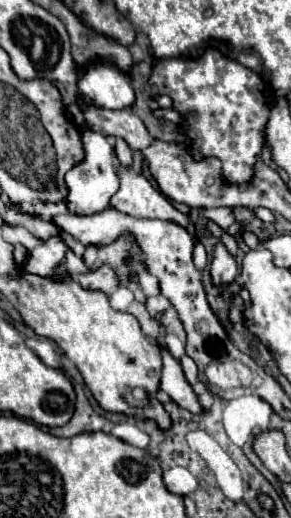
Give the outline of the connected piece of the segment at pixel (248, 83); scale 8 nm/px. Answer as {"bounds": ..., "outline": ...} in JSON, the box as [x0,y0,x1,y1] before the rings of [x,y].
{"bounds":[150,48,272,184],"outline":[[[210,48],[198,60],[158,60],[150,84],[158,86],[160,94],[168,94],[174,100],[174,110],[186,118],[182,132],[190,136],[190,152],[196,160],[206,156],[220,158],[226,182],[246,184],[252,180],[252,166],[262,152],[262,130],[270,116],[268,104],[272,98],[256,72]]]}

